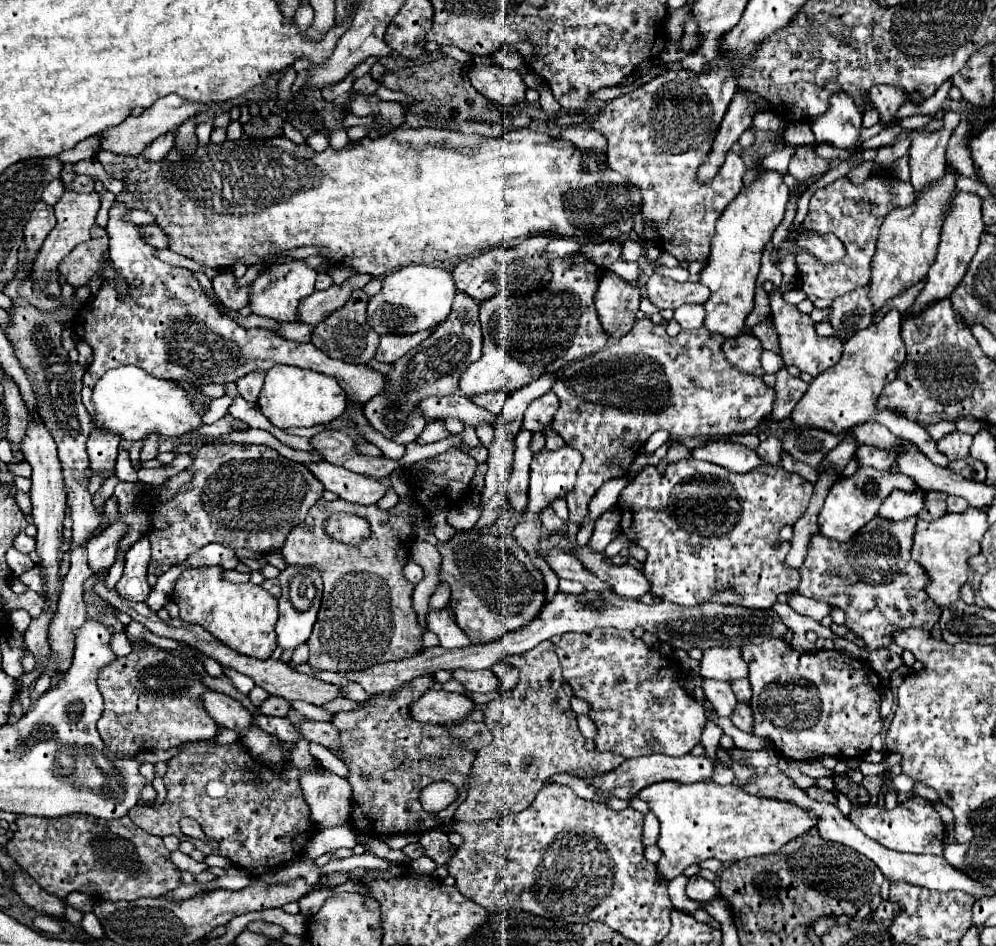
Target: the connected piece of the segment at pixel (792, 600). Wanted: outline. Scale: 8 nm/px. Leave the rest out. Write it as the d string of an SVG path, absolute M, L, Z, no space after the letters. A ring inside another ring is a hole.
M791 591L791 593L787 595L787 603L789 603L797 613L807 615L807 617L811 617L811 619L815 619L815 621L821 621L825 615L831 613L831 607L829 607L827 603L819 603L819 601L815 601L815 599L807 599L805 595L799 595L799 593L795 593L795 591Z

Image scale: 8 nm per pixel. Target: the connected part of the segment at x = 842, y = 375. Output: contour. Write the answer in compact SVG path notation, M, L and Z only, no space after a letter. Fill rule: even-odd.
M891 309L879 325L869 325L861 333L855 333L843 349L841 361L833 365L833 369L827 369L817 379L811 381L809 391L803 395L803 399L795 405L791 419L795 425L803 427L817 427L825 429L829 433L841 433L845 429L851 429L861 423L877 421L893 431L893 435L901 439L909 439L919 445L919 449L937 465L947 467L949 459L937 451L935 441L925 433L917 431L917 423L899 423L899 419L887 411L877 409L877 397L881 395L885 387L885 377L891 371L897 371L901 363L905 361L905 343L901 339L901 313L899 309Z

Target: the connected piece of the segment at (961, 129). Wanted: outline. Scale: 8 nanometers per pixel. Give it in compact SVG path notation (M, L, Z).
M961 121L955 127L955 133L949 139L947 145L947 163L953 165L961 175L969 177L973 180L980 181L974 170L973 159L967 153L967 145L963 143L963 137L971 131L971 125L967 121Z

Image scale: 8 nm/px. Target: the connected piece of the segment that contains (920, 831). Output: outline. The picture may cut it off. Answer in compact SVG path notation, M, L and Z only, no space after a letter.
M909 797L907 801L899 803L895 809L885 809L881 805L865 805L853 809L849 813L849 821L861 829L867 837L875 839L887 849L901 851L901 853L929 853L929 855L943 855L943 839L945 839L945 823L941 821L939 813L935 811L933 803L923 797Z

